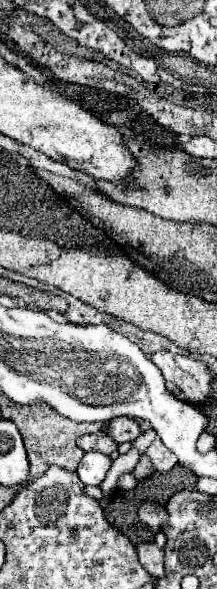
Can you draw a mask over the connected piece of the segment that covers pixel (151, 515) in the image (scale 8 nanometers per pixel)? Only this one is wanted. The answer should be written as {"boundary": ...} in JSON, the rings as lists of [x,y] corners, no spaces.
{"boundary":[[[143,501],[139,507],[139,519],[149,527],[149,531],[153,535],[157,535],[161,531],[161,525],[167,521],[169,513],[165,509],[163,503],[159,501]]]}

